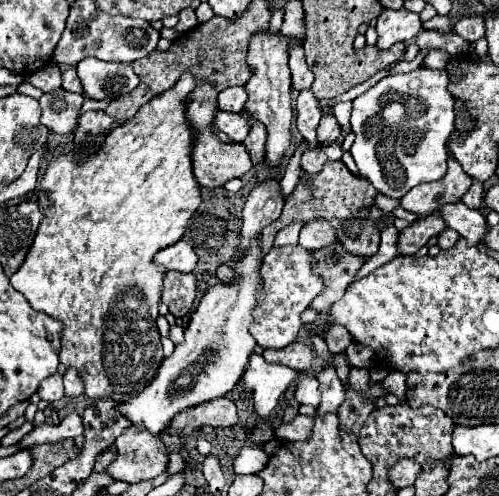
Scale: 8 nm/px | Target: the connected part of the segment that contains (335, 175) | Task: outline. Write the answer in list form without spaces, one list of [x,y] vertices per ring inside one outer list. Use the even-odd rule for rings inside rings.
[[[342,160],[326,162],[322,172],[310,176],[310,180],[312,180],[312,188],[306,188],[306,186],[298,184],[294,194],[286,200],[282,216],[274,224],[270,224],[262,230],[262,236],[260,236],[262,256],[274,246],[274,236],[280,228],[284,228],[286,224],[290,224],[294,220],[300,220],[300,222],[308,224],[316,216],[320,216],[336,228],[338,240],[344,244],[346,252],[352,252],[354,256],[362,256],[364,260],[372,258],[378,252],[378,246],[380,246],[380,230],[376,226],[376,220],[380,216],[384,216],[384,212],[374,206],[374,196],[378,194],[376,188],[366,178],[356,178],[344,166]]]

